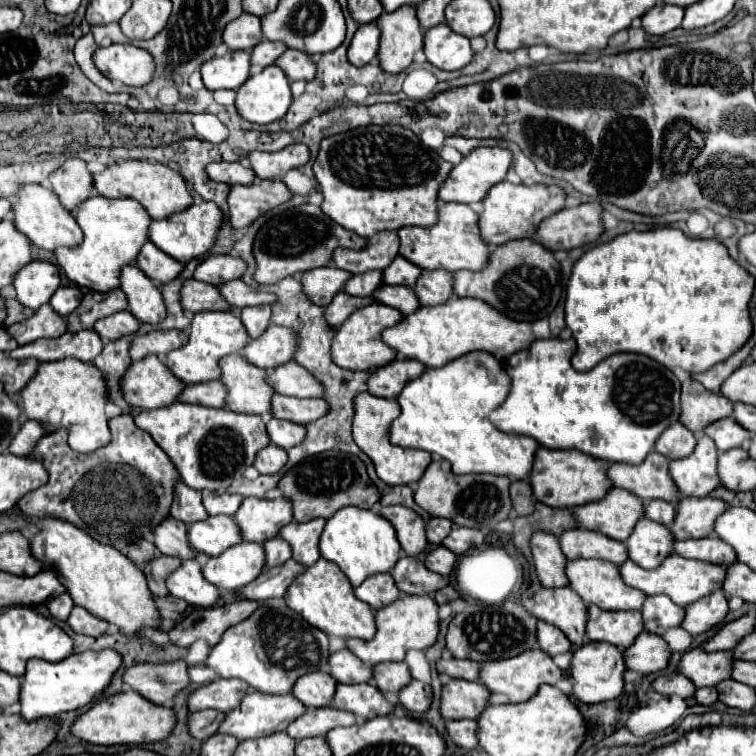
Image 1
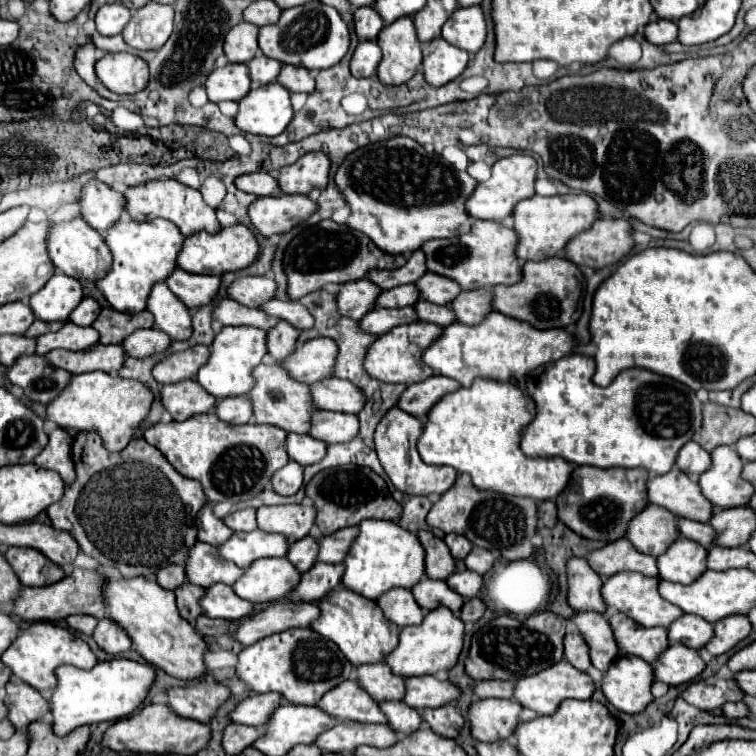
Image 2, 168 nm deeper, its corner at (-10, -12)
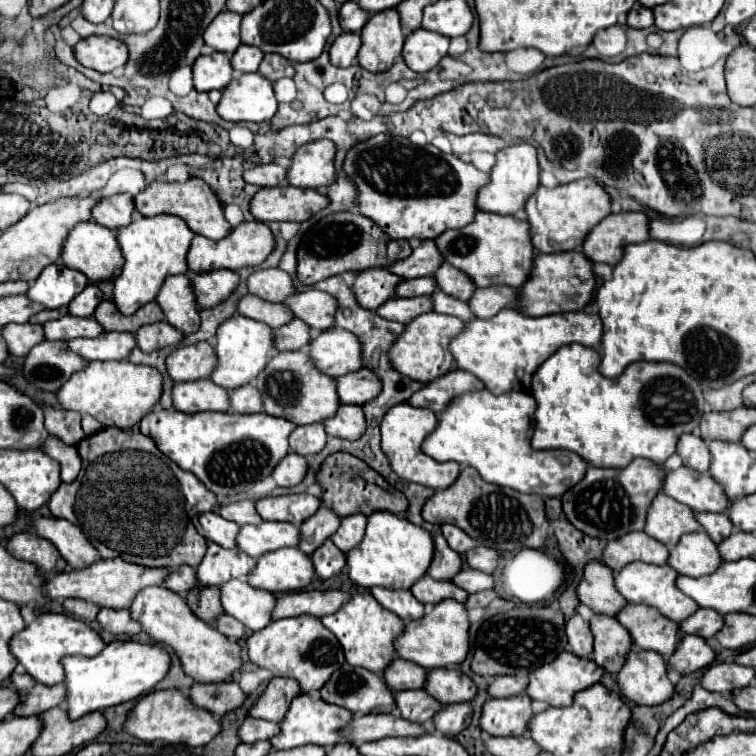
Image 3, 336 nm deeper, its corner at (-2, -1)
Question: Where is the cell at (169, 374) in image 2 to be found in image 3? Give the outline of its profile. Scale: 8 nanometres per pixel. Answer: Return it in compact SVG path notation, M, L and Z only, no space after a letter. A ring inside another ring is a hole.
M200 341L196 345L178 347L168 357L166 365L174 381L198 381L212 375L212 371L216 369L216 355L206 341Z

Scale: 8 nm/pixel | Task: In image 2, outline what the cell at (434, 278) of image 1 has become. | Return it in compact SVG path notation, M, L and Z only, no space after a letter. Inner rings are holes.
M478 288L478 290L462 290L452 302L450 308L454 310L456 322L462 324L476 324L486 316L486 312L492 312L490 308L490 290Z

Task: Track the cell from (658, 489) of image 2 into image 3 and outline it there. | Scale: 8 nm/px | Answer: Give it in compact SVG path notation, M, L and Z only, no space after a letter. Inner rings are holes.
M680 467L676 471L666 469L662 491L672 499L688 505L692 511L724 513L730 505L722 485L718 485L708 473L698 473L690 467Z

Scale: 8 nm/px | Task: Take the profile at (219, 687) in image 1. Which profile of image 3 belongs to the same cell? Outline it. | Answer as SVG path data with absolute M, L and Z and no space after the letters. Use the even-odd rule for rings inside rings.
M274 677L268 683L266 691L256 701L256 705L252 707L250 715L258 717L258 719L280 723L292 703L292 699L298 697L300 693L302 693L302 689L300 689L298 681L288 679L288 677Z

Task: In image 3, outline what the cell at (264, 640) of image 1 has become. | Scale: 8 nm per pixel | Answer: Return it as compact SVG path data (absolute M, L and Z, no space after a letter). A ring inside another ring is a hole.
M308 613L290 619L278 619L266 629L248 637L248 657L252 663L270 669L278 677L296 679L304 693L322 689L330 675L344 663L344 653L334 633L328 631L318 617Z

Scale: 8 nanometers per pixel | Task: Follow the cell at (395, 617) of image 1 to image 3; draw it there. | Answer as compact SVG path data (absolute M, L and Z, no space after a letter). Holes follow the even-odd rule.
M448 599L448 601L442 601L434 607L430 607L430 611L422 619L410 621L406 625L404 633L394 641L396 653L398 653L398 657L418 663L426 669L460 665L470 651L468 629L470 629L470 621L468 621L466 607L454 599Z

